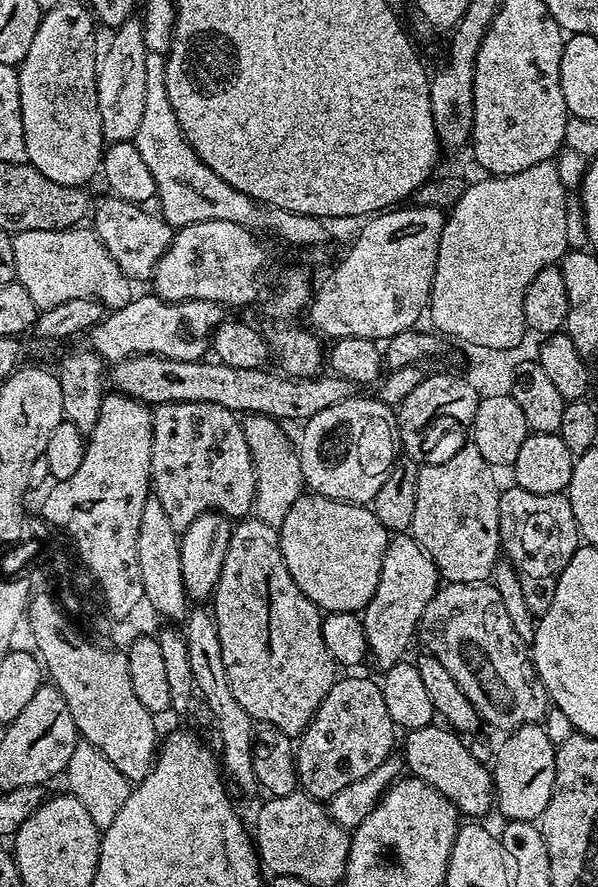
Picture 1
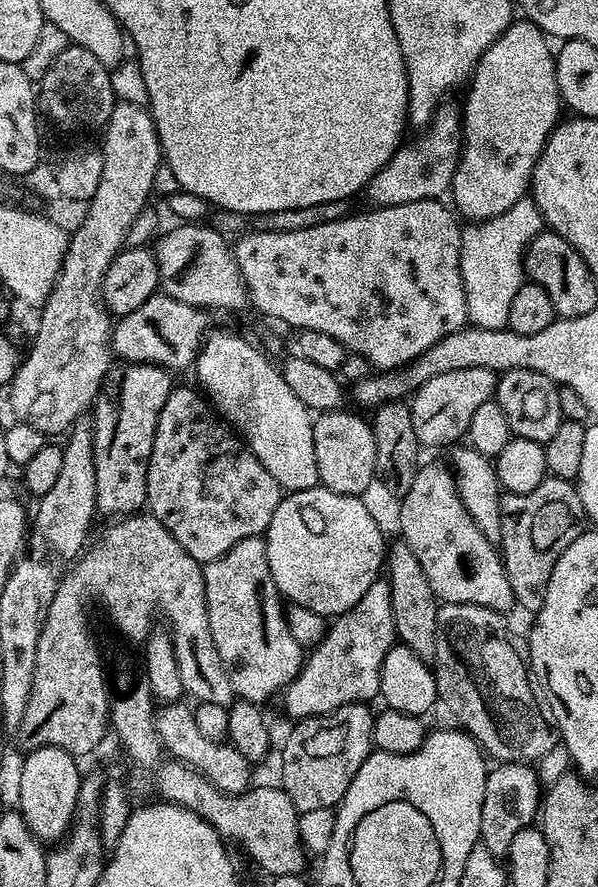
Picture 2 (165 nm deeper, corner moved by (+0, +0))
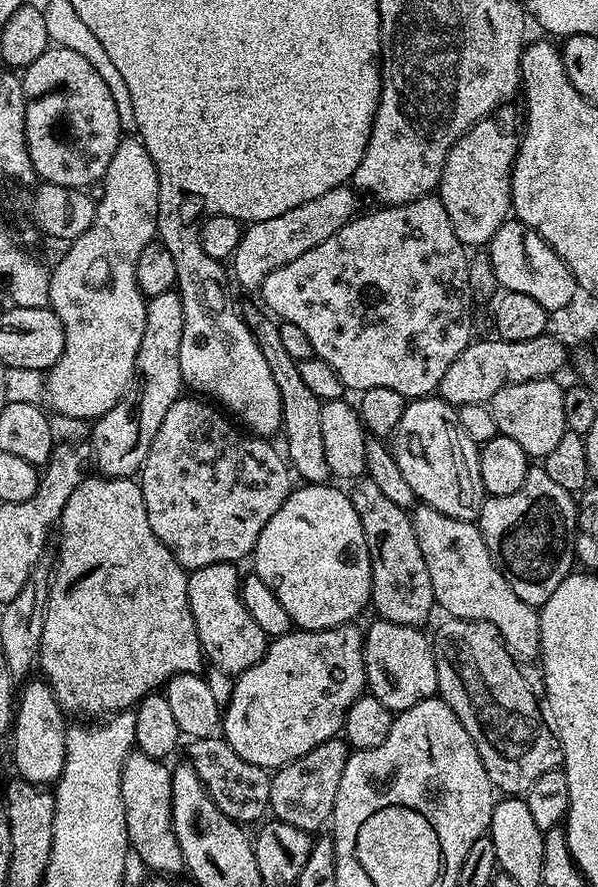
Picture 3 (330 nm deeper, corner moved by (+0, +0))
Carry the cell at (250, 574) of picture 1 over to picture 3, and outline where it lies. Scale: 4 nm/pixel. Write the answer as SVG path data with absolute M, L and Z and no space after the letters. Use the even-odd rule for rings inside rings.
M235 563L215 564L188 572L190 614L194 614L198 638L207 663L233 678L250 670L254 662L262 659L270 643L270 637L262 630L262 626L258 626L258 622L254 622L254 618L250 618L250 610L246 610L242 602L242 576L236 573L236 568Z

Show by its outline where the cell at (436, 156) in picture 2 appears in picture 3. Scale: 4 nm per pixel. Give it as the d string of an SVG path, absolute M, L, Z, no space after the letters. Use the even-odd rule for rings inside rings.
M348 186L326 190L326 194L318 194L318 198L302 202L302 206L286 210L286 214L278 214L278 218L251 221L244 228L244 237L238 242L238 250L230 261L230 272L235 283L237 280L244 288L259 290L264 279L278 266L294 262L294 258L306 254L306 250L314 250L318 242L326 242L330 234L338 234L338 230L342 230L342 226L357 215L355 195L357 193Z

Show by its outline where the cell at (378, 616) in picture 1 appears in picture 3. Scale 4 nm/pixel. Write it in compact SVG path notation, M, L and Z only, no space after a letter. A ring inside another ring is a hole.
M349 622L347 624L339 624L336 628L327 628L317 632L293 630L284 636L275 637L269 643L263 658L258 662L254 662L254 666L250 666L250 670L241 672L239 676L235 677L232 686L232 697L222 712L222 736L234 750L234 754L246 758L246 762L250 762L259 768L275 770L281 768L283 764L289 764L298 758L302 758L302 754L310 754L310 750L314 750L314 746L322 746L322 742L341 735L345 712L362 695L366 688L364 679L364 632L358 625L359 623Z

